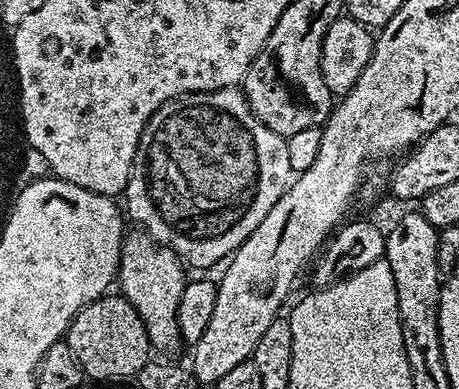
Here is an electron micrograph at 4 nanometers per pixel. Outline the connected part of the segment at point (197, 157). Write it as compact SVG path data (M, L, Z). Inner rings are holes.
M231 86L214 92L182 94L162 104L158 112L150 116L134 152L134 164L122 202L125 202L127 217L131 221L133 218L135 225L157 245L174 251L189 267L202 270L198 272L208 272L215 262L223 263L236 253L250 232L262 224L262 216L278 204L293 178L288 139L266 128L266 124L254 116L244 99L243 89Z

